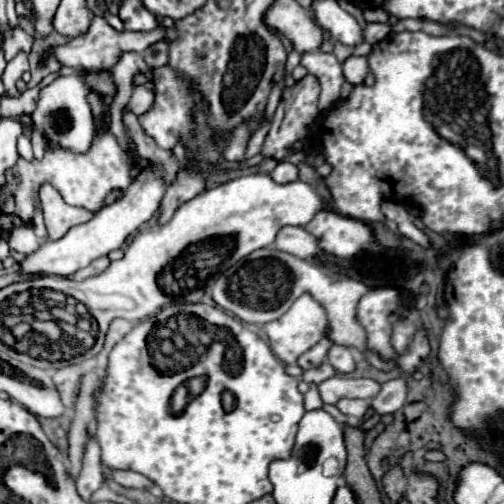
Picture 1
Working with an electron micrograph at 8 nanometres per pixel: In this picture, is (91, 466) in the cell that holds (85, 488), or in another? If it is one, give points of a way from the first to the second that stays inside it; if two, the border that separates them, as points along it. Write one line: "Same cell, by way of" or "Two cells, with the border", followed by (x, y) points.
Same cell, by way of (86, 478)

